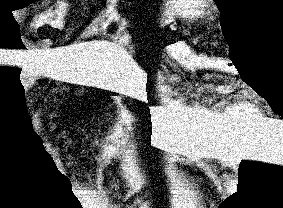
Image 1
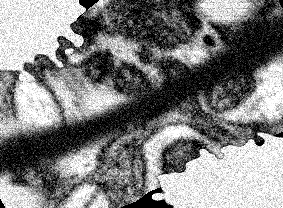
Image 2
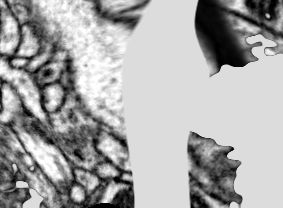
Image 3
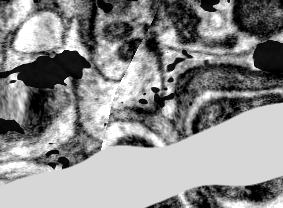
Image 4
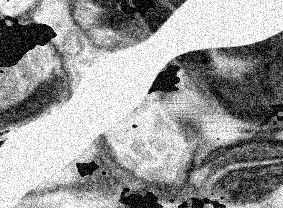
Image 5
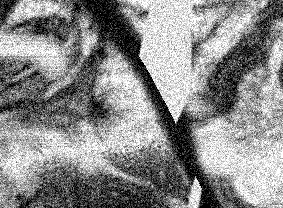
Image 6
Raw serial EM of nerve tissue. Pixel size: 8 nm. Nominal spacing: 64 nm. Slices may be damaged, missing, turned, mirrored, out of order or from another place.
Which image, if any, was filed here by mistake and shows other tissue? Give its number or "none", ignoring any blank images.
3

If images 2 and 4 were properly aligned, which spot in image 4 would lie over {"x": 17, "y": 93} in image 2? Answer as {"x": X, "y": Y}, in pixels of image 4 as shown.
{"x": 38, "y": 16}

